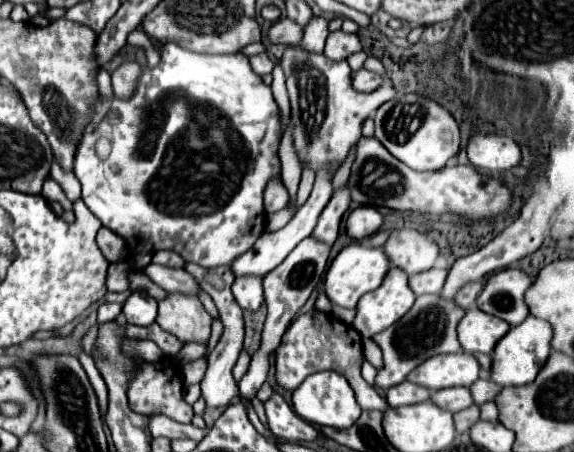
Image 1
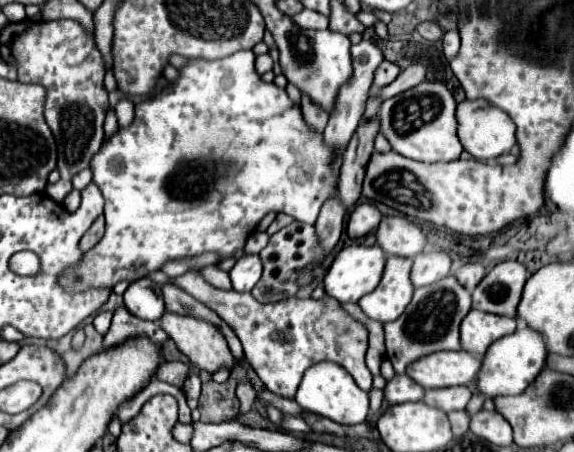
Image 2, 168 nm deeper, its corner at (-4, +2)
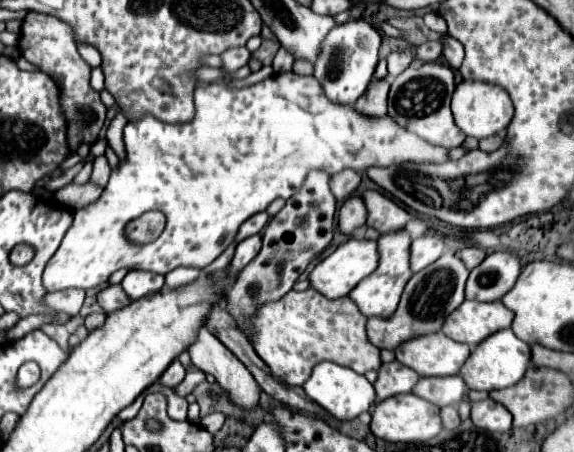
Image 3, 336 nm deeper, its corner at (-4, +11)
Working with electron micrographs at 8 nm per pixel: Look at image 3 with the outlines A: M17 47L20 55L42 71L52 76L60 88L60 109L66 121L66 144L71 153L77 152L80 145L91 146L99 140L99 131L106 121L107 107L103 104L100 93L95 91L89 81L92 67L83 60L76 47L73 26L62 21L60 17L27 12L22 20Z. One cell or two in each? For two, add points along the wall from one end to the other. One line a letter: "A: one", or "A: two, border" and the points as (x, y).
A: one

